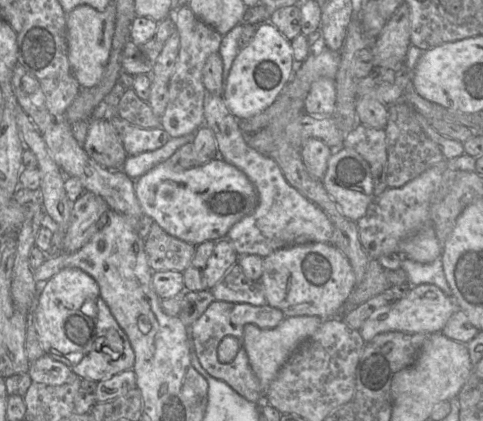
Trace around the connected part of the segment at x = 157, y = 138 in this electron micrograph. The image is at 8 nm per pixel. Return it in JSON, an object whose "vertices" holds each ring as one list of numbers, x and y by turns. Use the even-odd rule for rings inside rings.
{"vertices":[[117,115,107,120,119,135,128,156,159,149,170,139,161,126,144,129,130,124]]}

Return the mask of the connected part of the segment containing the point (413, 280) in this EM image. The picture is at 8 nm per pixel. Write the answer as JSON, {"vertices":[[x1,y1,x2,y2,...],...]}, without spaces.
{"vertices":[[437,258,427,264,415,262,410,259,402,259,401,269,407,273,410,285,434,284,454,301,453,292,444,274,441,258]]}

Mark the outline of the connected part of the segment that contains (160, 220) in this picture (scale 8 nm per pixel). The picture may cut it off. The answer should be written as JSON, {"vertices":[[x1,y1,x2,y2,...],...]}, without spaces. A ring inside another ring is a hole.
{"vertices":[[220,157,184,171,173,170,167,162,159,163,136,179,135,195,146,217,169,235,195,247,205,241,226,238,230,228,243,217,251,214,258,204,257,192,247,176]]}

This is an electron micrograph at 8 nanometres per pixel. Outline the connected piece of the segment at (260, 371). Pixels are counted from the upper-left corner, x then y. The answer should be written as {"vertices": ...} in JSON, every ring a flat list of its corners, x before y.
{"vertices":[[292,316,286,317,273,329,260,329,254,324,244,326,244,347,247,352,249,364,264,392,264,401,266,391,281,367,296,349,318,330,323,321,323,319,317,316]]}

